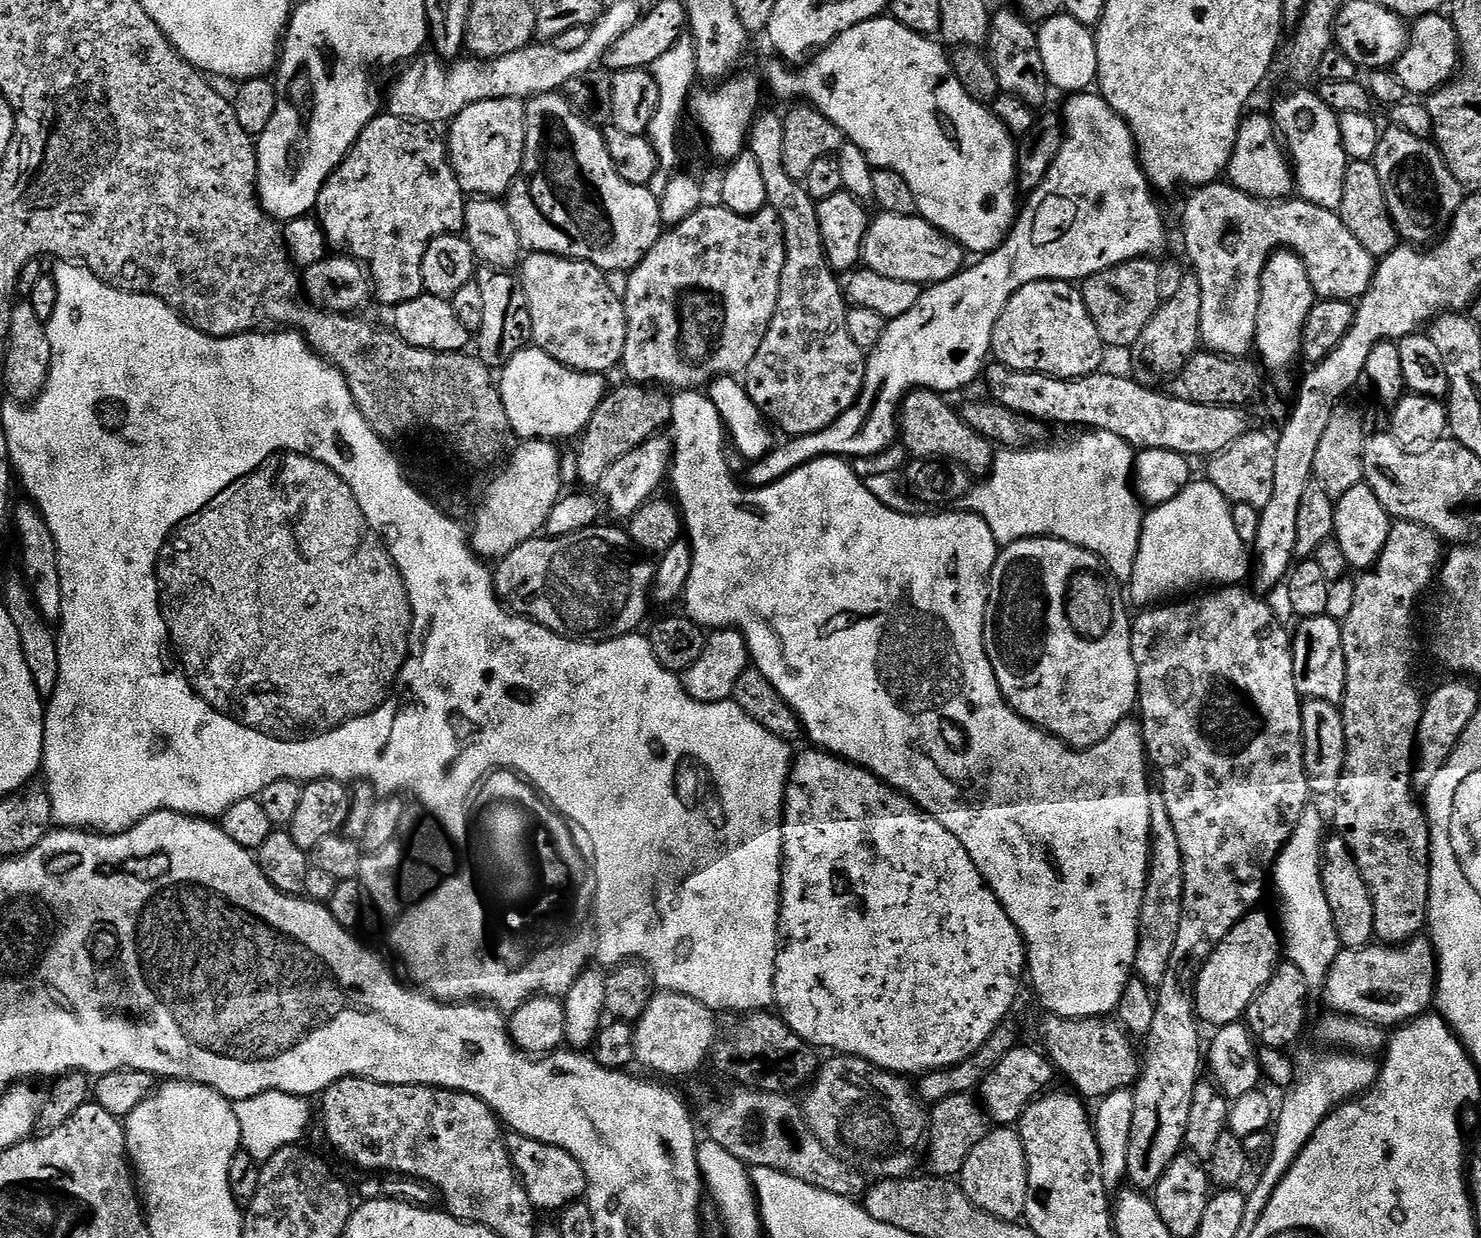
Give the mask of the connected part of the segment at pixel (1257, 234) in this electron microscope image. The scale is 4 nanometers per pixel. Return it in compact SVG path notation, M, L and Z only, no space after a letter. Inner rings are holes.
M1228 182L1205 184L1189 196L1192 197L1184 204L1184 248L1192 263L1191 271L1202 286L1200 343L1217 356L1244 358L1253 351L1262 270L1277 250L1295 252L1303 260L1317 297L1356 302L1372 285L1377 261L1362 247L1362 242L1350 234L1339 211L1331 212L1322 206L1314 206L1303 198L1285 198L1279 202L1260 200L1233 188Z

